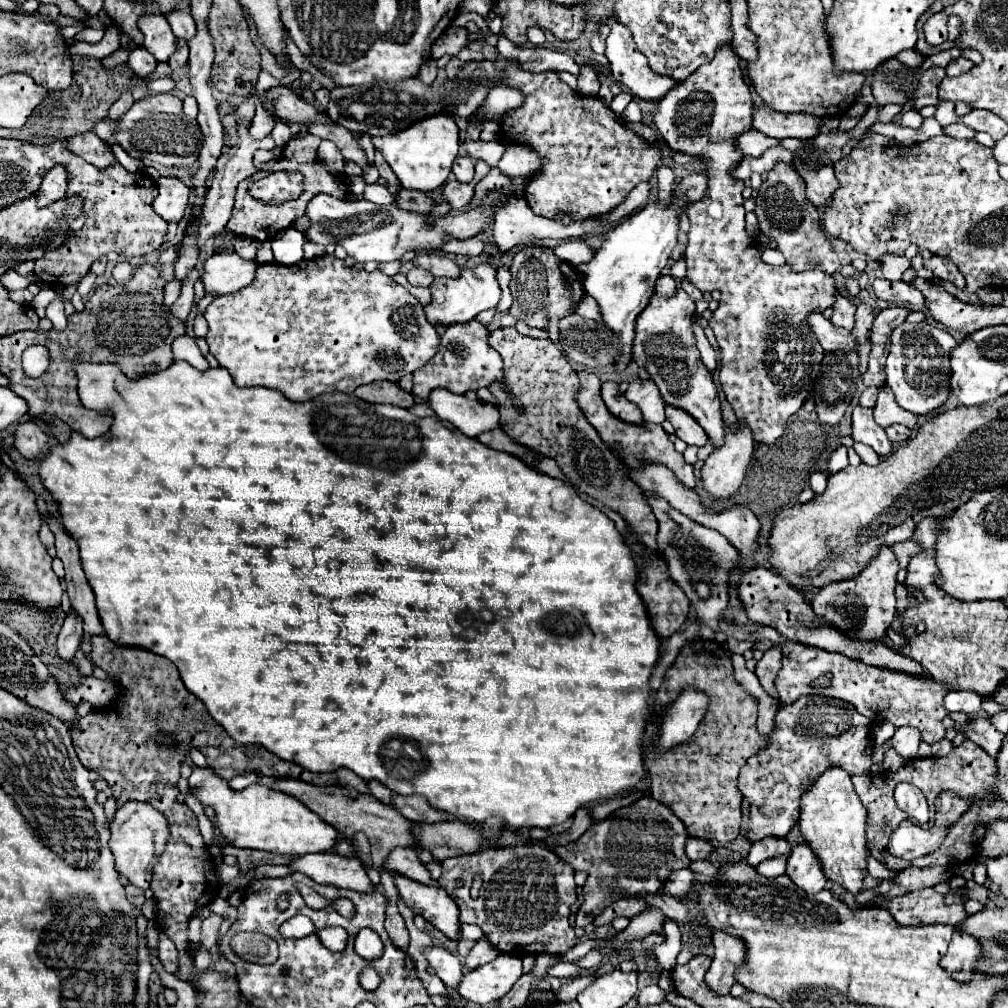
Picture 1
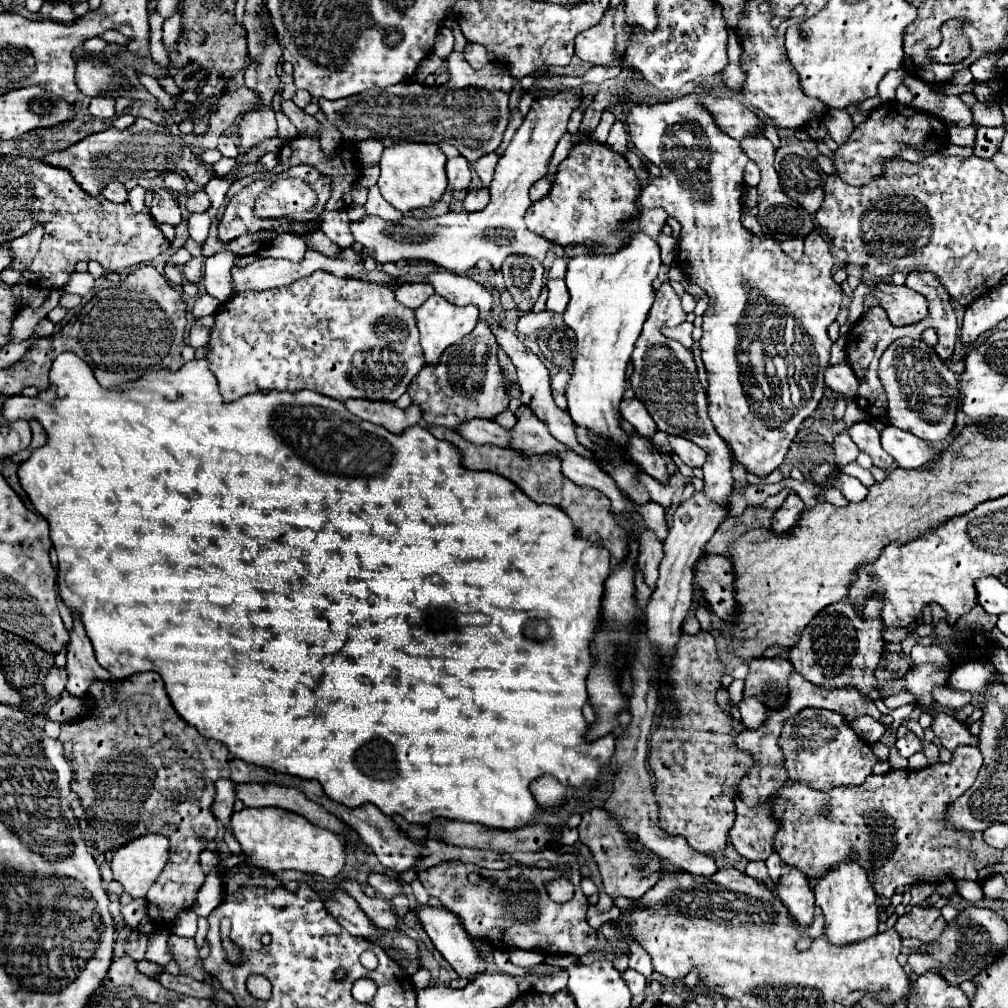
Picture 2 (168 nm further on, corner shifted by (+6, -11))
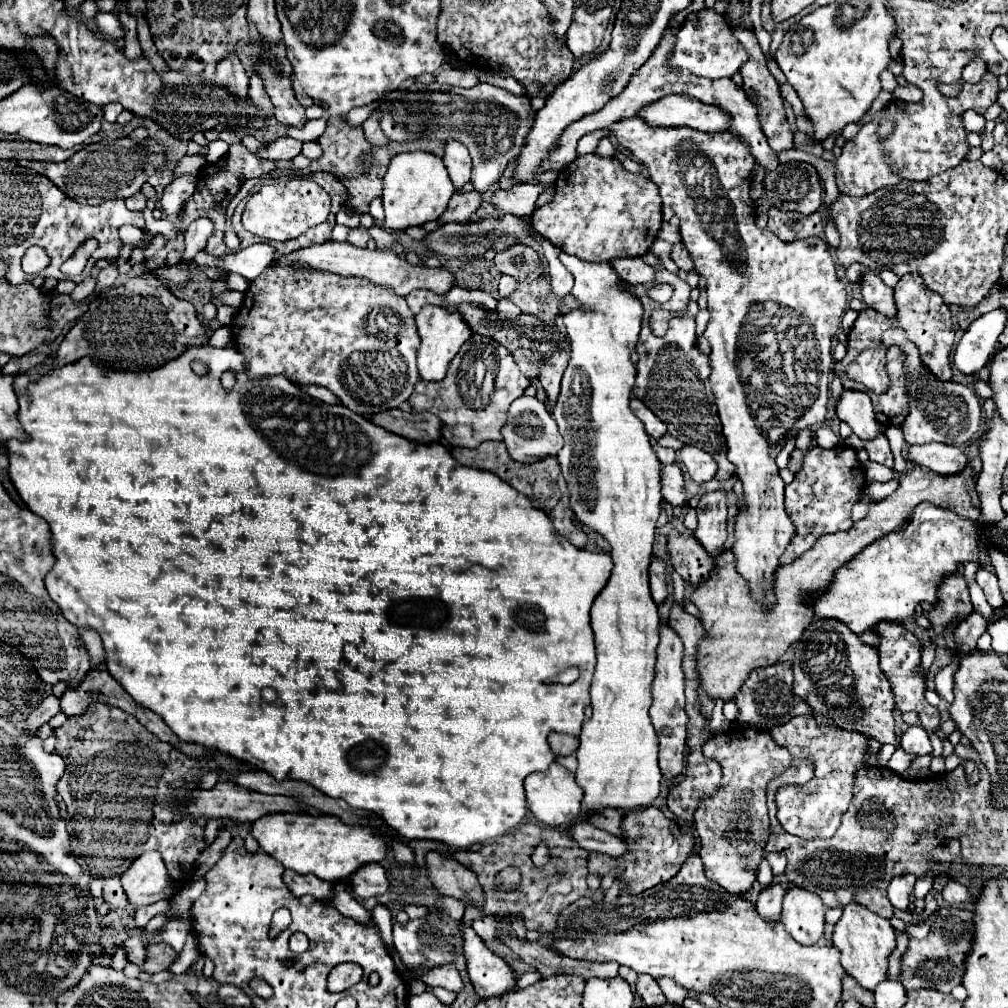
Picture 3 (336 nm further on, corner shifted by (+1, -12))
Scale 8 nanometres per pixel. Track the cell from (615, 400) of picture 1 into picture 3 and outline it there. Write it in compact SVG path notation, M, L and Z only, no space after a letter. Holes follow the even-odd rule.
M676 463L662 465L662 495L674 507L686 507L688 505L682 471Z

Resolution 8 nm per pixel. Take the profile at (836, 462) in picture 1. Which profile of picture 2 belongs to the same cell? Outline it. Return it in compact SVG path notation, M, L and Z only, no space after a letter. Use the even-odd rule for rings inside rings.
M835 468L835 472L829 476L827 484L821 486L821 488L823 488L823 490L827 490L827 488L837 488L837 490L843 492L843 496L845 496L847 500L863 500L865 494L867 494L867 488L865 488L857 478L845 474L841 468Z

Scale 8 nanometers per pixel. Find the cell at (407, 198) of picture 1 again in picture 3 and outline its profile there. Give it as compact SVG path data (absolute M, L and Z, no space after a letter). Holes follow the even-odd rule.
M478 191L456 193L450 199L446 213L440 217L440 223L472 223L480 205L482 205L482 195Z

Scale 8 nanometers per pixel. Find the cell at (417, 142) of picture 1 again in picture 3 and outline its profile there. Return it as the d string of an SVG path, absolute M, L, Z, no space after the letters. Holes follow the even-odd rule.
M400 153L390 161L382 181L382 203L386 211L384 225L388 229L404 231L414 225L420 227L428 221L436 221L446 211L452 195L454 185L440 157L432 153Z

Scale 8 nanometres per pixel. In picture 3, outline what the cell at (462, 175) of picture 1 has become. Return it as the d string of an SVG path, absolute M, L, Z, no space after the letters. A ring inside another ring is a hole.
M452 139L444 141L442 161L450 173L454 189L460 191L470 181L470 169L472 169L472 161L470 161L470 153L466 145L462 145L460 141L452 141Z

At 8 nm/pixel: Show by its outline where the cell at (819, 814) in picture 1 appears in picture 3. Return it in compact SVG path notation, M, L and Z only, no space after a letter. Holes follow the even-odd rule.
M850 903L844 907L842 919L834 927L832 943L840 949L840 963L848 975L852 975L864 989L874 991L880 981L888 975L888 955L896 949L896 931L890 919L878 917L870 909L858 903Z

